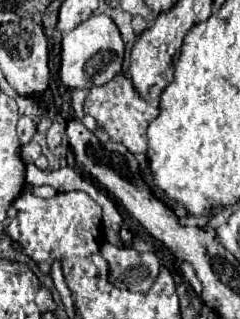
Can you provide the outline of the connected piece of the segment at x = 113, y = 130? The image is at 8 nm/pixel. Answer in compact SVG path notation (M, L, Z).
M117 74L105 86L93 86L87 100L85 100L85 114L91 114L99 126L111 136L113 142L123 144L131 154L145 154L147 152L147 126L159 114L159 108L151 106L143 98L137 96L129 78Z

